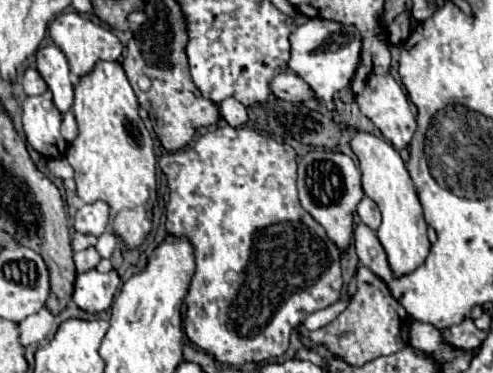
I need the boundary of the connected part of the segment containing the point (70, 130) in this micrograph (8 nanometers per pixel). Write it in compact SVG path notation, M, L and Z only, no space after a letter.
M64 116L64 122L62 122L62 136L66 138L66 142L72 142L76 136L78 136L78 126L74 122L74 116Z

